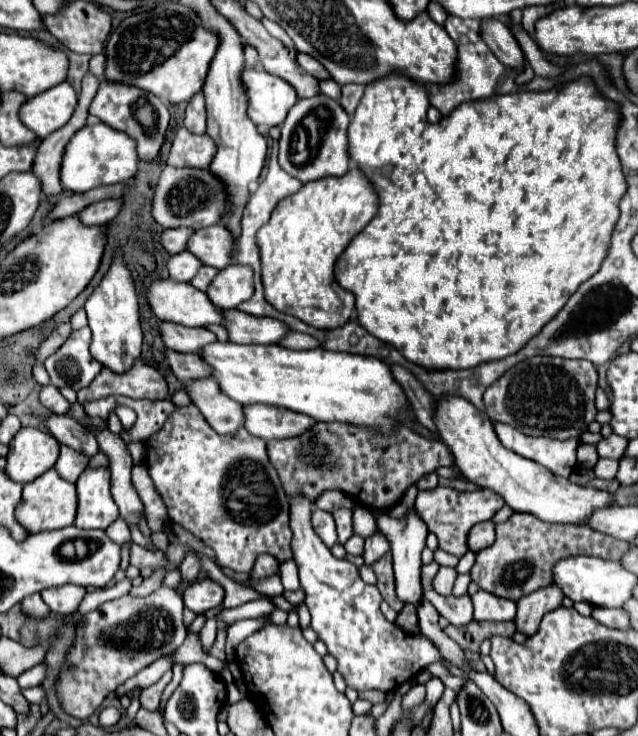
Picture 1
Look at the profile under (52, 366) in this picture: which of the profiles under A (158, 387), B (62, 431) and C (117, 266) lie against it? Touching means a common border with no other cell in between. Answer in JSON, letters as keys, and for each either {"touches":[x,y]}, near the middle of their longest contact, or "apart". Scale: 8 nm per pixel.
{"A":{"touches":[91,381]},"B":"apart","C":{"touches":[89,348]}}

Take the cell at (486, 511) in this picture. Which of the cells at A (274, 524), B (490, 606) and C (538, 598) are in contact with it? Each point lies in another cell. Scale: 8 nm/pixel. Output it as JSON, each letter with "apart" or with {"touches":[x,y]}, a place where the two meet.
{"A":"apart","B":"apart","C":"apart"}

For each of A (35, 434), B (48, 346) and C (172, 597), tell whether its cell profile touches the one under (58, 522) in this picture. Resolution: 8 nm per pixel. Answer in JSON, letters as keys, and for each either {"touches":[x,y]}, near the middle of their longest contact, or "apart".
{"A":{"touches":[38,476]},"B":"apart","C":"apart"}

